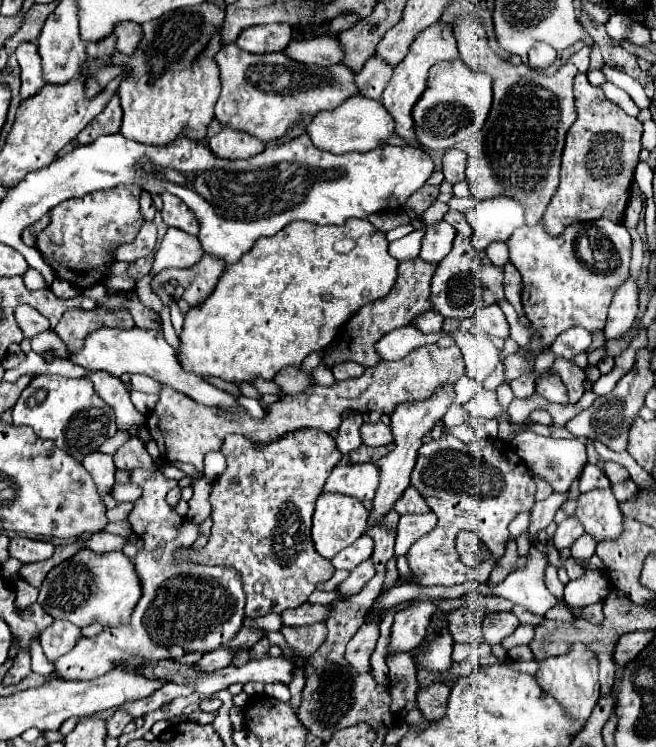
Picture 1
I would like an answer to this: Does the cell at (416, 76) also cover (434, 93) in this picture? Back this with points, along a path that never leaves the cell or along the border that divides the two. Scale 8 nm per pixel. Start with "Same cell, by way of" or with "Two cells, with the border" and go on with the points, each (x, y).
Two cells, with the border (418, 143), (413, 132), (414, 122), (411, 110), (425, 91), (430, 70)

